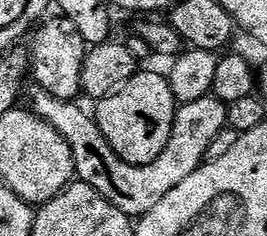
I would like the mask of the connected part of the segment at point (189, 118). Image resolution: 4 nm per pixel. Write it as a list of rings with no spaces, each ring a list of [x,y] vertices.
[[[39,88],[33,91],[30,109],[47,126],[53,126],[62,140],[66,140],[74,160],[75,177],[94,188],[94,192],[101,194],[107,202],[114,204],[114,208],[133,220],[150,212],[150,208],[174,192],[174,188],[178,188],[186,176],[194,176],[197,168],[204,165],[210,144],[214,144],[214,139],[228,125],[228,104],[213,96],[177,105],[170,138],[166,140],[166,148],[162,148],[162,156],[145,166],[135,166],[126,164],[116,155],[106,136],[102,136],[95,117],[76,106],[80,104],[58,100],[50,96],[50,92]]]

